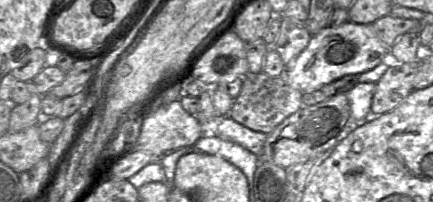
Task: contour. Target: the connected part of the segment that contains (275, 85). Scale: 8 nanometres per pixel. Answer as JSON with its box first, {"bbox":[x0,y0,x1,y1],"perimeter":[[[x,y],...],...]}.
{"bbox":[228,72,303,134],"perimeter":[[[248,72],[243,78],[241,91],[234,99],[228,116],[253,131],[269,134],[303,106],[302,95],[299,90],[288,85],[283,77],[269,77],[263,72],[259,74]]]}

